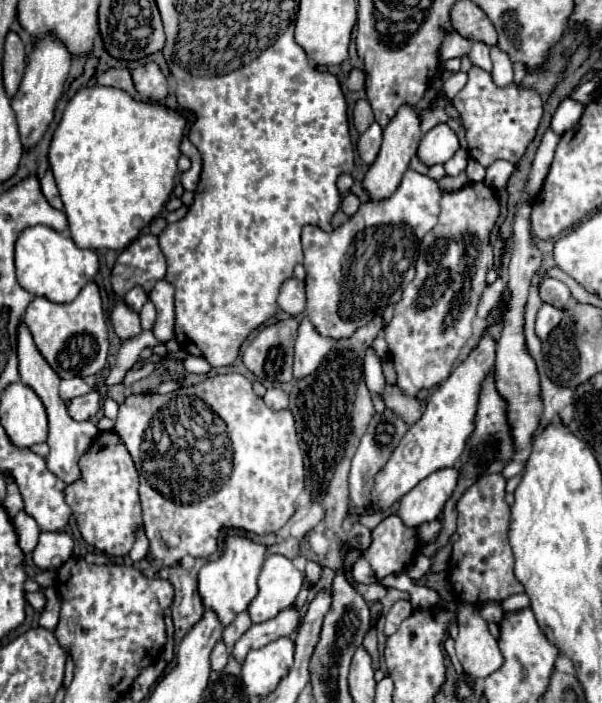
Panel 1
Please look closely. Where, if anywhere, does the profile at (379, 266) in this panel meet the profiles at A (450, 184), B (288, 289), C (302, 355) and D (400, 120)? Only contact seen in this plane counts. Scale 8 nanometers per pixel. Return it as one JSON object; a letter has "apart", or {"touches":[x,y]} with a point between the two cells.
{"A":{"touches":[439,186]},"B":{"touches":[305,297]},"C":{"touches":[316,330]},"D":{"touches":[395,189]}}

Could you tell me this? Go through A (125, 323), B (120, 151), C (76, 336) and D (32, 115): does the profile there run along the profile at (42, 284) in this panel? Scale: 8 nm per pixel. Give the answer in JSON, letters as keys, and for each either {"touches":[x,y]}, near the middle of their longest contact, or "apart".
{"A":"apart","B":{"touches":[80,246]},"C":{"touches":[64,302]},"D":"apart"}

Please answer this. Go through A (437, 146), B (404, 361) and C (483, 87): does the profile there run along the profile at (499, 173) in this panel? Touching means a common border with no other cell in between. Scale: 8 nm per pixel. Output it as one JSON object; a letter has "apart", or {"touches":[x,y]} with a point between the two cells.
{"A":"apart","B":{"touches":[489,187]},"C":{"touches":[500,159]}}

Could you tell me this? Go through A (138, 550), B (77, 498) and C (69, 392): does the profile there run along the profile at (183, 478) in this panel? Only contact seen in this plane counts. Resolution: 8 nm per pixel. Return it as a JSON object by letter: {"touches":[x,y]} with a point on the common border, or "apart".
{"A":{"touches":[148,542]},"B":{"touches":[137,472]},"C":"apart"}

